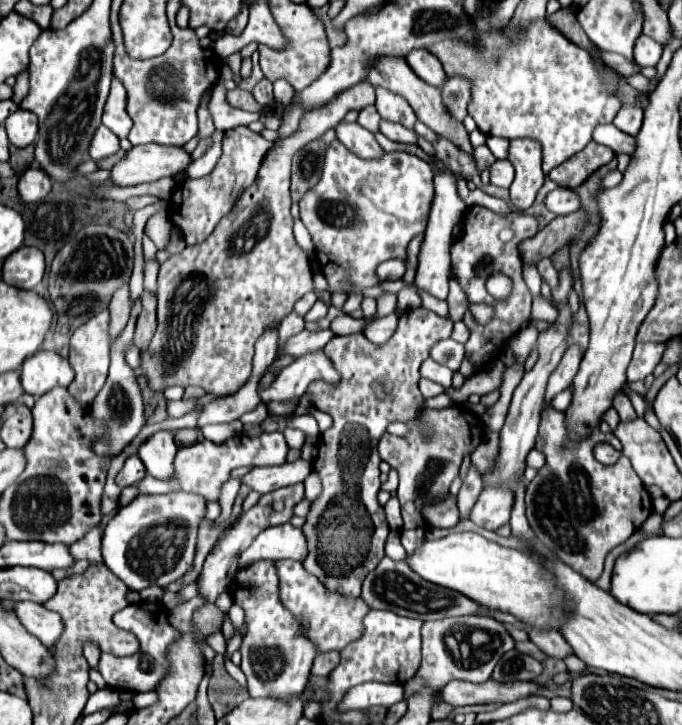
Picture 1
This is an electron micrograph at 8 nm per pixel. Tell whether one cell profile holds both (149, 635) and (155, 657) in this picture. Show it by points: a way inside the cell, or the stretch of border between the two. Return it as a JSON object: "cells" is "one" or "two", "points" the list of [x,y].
{"cells":"one","points":[[154,644]]}

